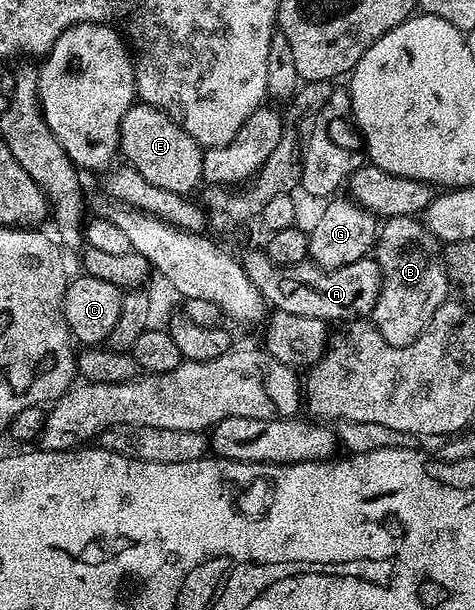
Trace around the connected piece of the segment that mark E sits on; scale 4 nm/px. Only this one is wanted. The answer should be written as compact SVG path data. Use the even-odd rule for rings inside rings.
M136 103L125 111L125 119L121 119L121 131L119 132L119 153L126 164L132 165L153 187L165 187L165 191L182 193L184 195L194 194L194 189L200 188L203 181L203 149L181 126L173 123L169 115L165 115L157 107Z

